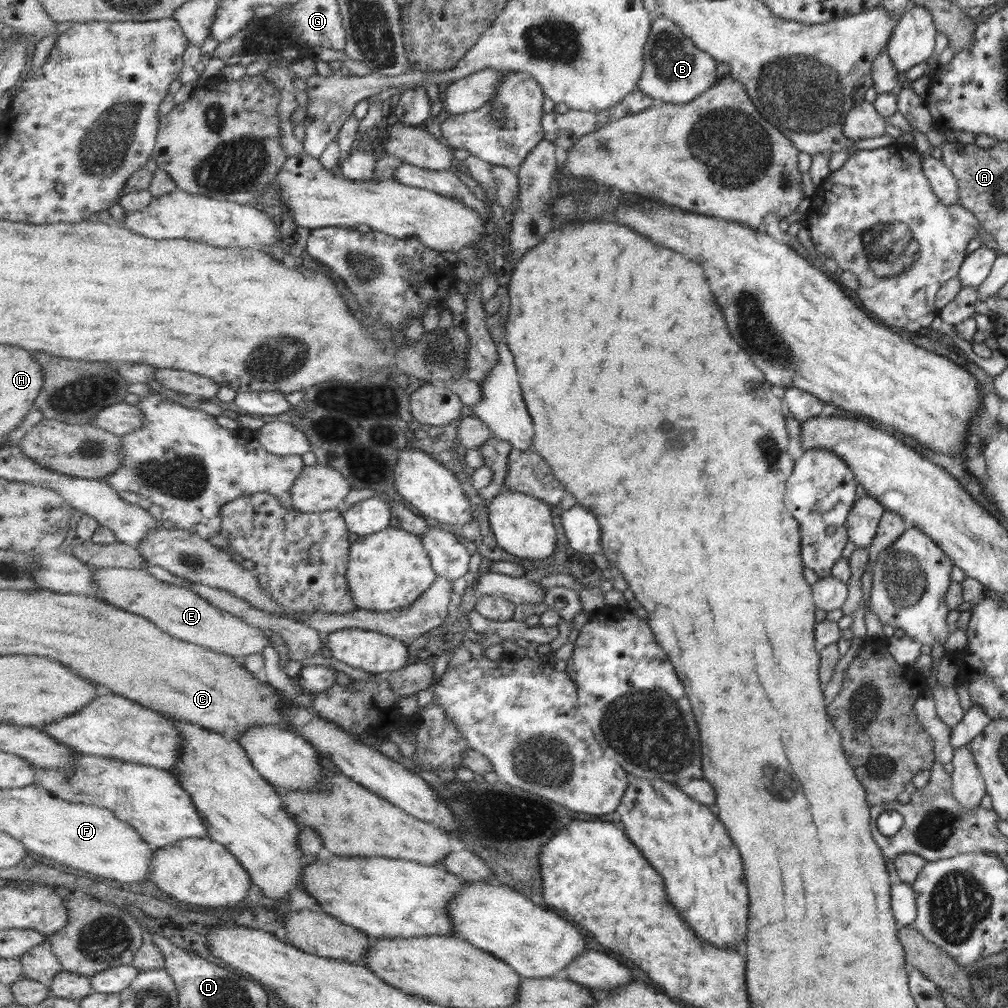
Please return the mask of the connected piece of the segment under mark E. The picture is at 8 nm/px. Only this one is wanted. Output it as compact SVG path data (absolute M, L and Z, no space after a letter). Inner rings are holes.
M95 568L92 576L98 586L98 598L103 599L109 604L114 604L119 608L126 609L129 612L137 613L159 626L163 632L171 636L179 637L183 640L191 641L215 650L223 652L240 659L244 659L253 653L261 653L265 650L272 650L271 640L260 628L255 628L233 614L225 612L216 606L213 606L208 600L199 596L187 587L182 587L173 583L165 582L155 578L147 569L128 569L128 568Z

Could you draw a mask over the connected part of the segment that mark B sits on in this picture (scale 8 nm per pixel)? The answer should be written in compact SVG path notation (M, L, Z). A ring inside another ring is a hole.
M654 17L651 38L646 47L645 72L638 82L639 90L658 102L683 104L697 99L703 92L709 90L713 82L717 82L715 81L714 58L709 53L703 52L702 48L695 46L693 40L675 22L671 22L671 19Z

